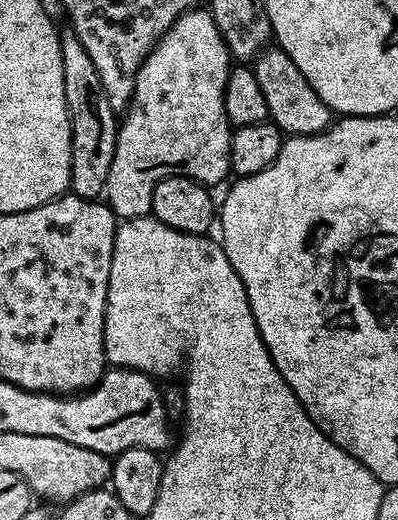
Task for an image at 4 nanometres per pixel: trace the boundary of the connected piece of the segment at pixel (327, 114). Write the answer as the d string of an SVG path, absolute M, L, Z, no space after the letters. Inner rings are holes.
M269 46L255 57L254 71L258 78L258 86L262 86L262 95L266 98L268 120L288 136L313 136L323 132L333 123L334 113L322 98L302 78L302 70L294 66L294 62L279 46Z

